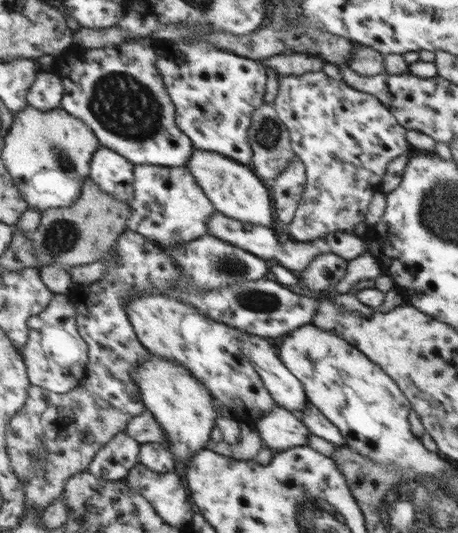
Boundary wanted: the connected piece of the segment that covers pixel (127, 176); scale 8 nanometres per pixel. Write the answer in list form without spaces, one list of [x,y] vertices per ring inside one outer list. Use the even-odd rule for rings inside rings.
[[[102,146],[93,157],[89,179],[92,179],[104,192],[112,194],[112,199],[116,197],[118,201],[131,206],[136,197],[135,167],[129,159]]]

